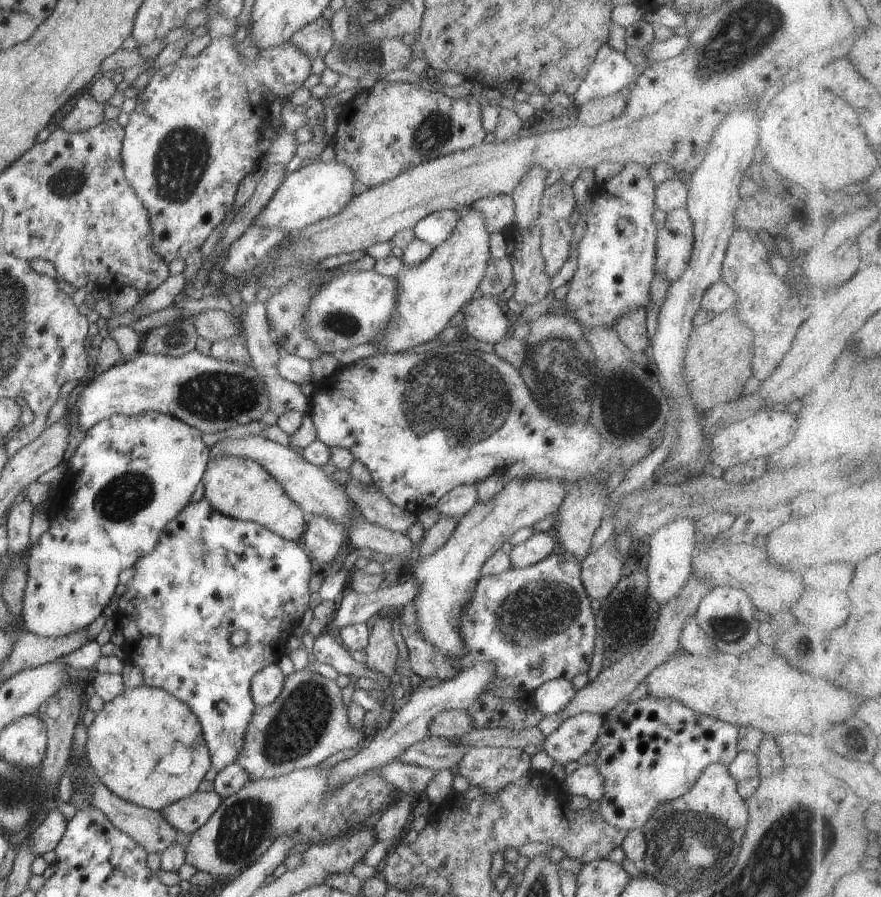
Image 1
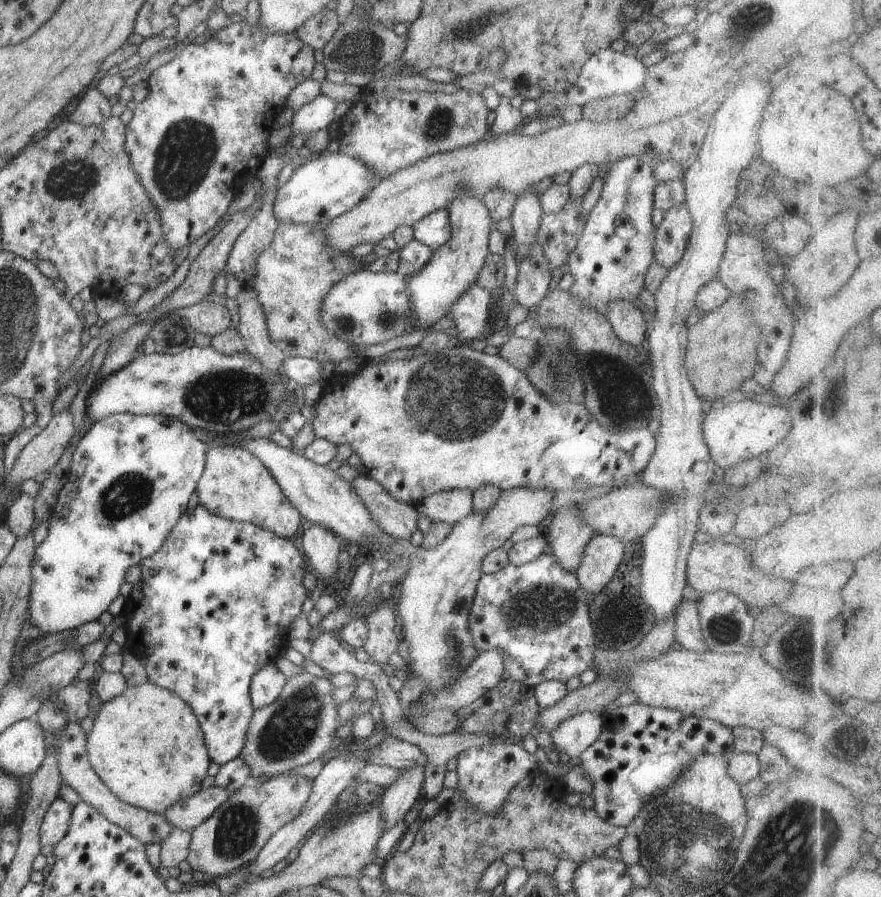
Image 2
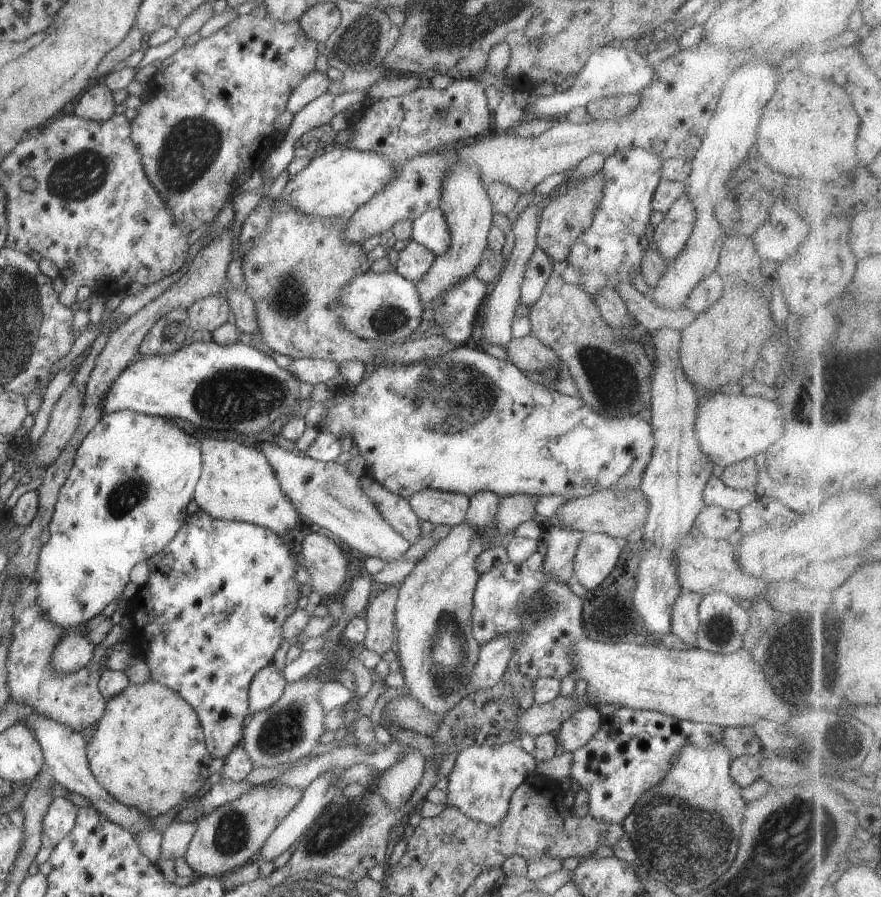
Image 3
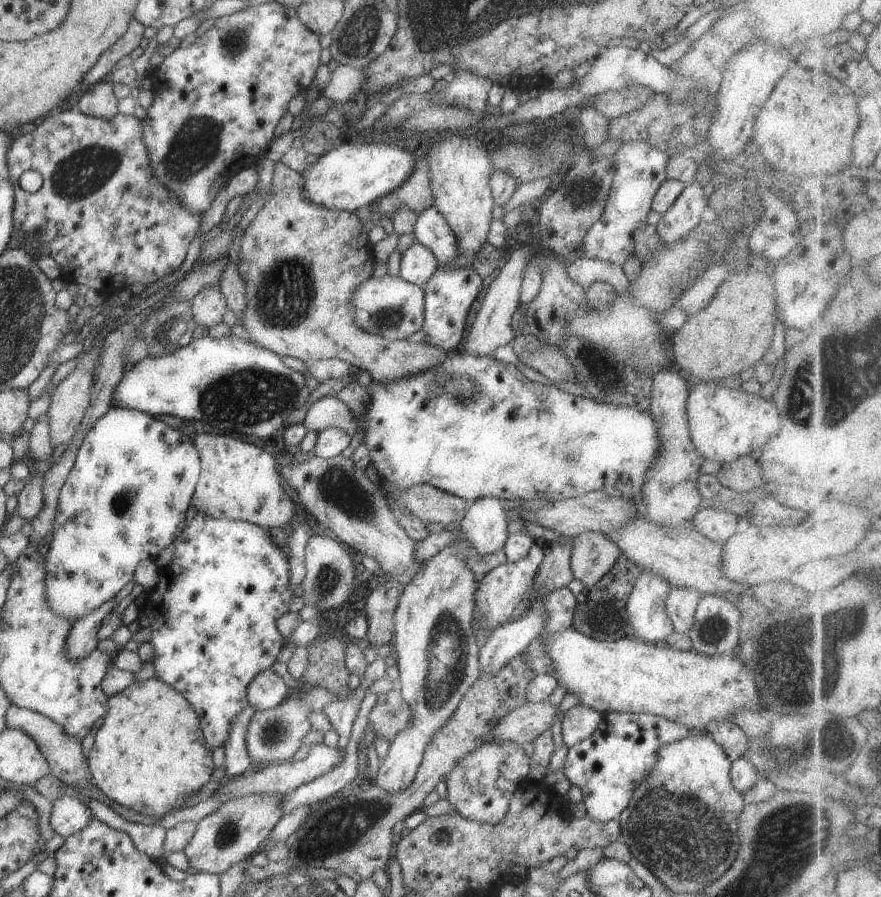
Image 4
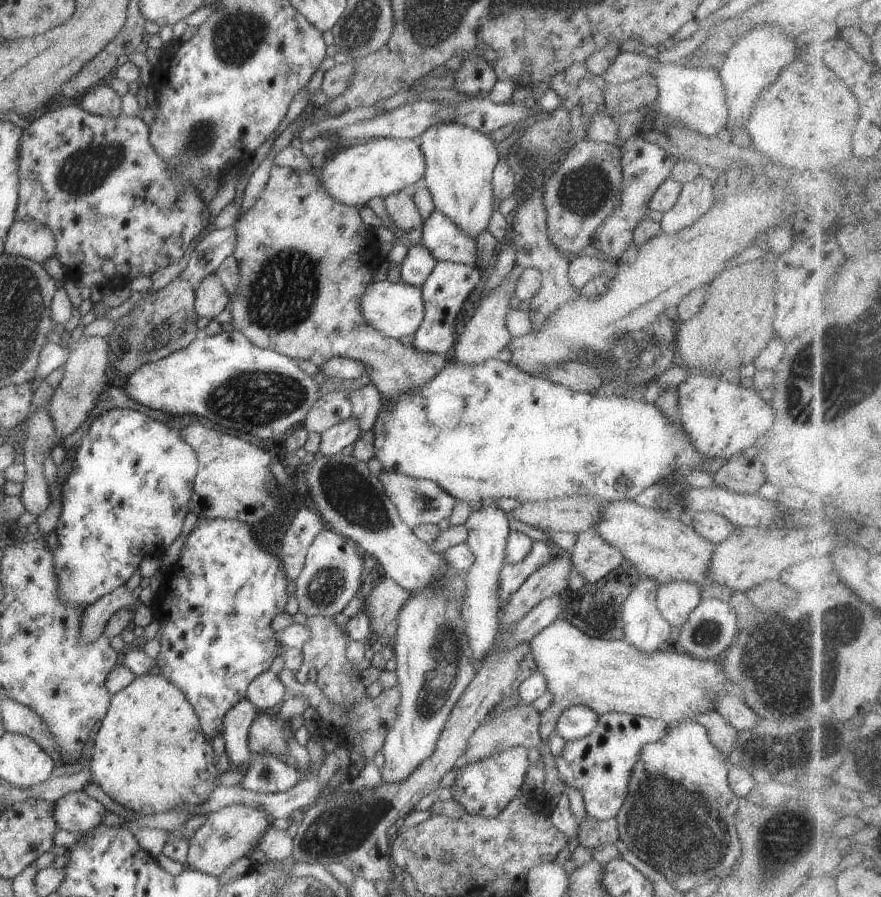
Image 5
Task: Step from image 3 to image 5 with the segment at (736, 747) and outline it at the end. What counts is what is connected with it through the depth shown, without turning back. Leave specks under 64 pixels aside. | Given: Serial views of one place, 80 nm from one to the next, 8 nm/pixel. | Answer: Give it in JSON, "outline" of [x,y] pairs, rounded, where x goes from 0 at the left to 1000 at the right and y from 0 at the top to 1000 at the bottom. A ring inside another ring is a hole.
{"outline":[[[808,792],[797,794],[788,800],[788,804],[799,809],[799,813],[804,816],[806,827],[813,835],[817,836],[822,844],[829,841],[829,836],[835,829],[837,815],[826,805],[823,805],[816,795]]]}

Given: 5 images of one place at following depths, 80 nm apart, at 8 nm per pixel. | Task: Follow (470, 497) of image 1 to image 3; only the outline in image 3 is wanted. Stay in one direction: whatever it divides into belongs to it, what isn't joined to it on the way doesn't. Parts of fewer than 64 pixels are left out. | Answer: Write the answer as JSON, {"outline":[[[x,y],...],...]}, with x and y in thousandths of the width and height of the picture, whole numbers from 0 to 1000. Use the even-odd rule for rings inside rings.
{"outline":[[[488,544],[465,553],[464,562],[476,580],[513,588],[527,583],[532,569],[532,555],[527,551]]]}

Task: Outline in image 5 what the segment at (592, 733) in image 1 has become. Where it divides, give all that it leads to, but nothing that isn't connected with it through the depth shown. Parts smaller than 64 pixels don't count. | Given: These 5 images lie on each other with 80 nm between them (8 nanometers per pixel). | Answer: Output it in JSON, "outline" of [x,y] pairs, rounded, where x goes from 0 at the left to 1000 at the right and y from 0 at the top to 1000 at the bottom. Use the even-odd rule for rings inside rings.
{"outline":[[[662,786],[640,792],[631,805],[631,815],[642,827],[664,823],[679,808],[680,797]]]}

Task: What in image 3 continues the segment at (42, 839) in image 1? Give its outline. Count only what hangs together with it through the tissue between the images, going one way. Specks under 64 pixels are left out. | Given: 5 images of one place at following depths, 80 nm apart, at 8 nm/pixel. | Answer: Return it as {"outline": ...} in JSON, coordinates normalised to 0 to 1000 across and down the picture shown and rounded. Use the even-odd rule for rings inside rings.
{"outline":[[[75,889],[61,890],[49,913],[47,930],[66,942],[89,919],[89,899]]]}

